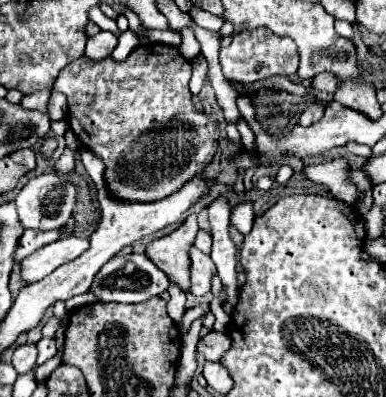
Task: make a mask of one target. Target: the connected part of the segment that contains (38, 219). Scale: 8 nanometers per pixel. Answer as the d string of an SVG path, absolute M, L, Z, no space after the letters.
M42 173L32 177L18 193L16 197L16 207L18 207L18 217L22 221L22 225L26 229L54 229L64 225L72 213L74 213L74 205L76 205L76 197L78 197L78 187L60 173Z

